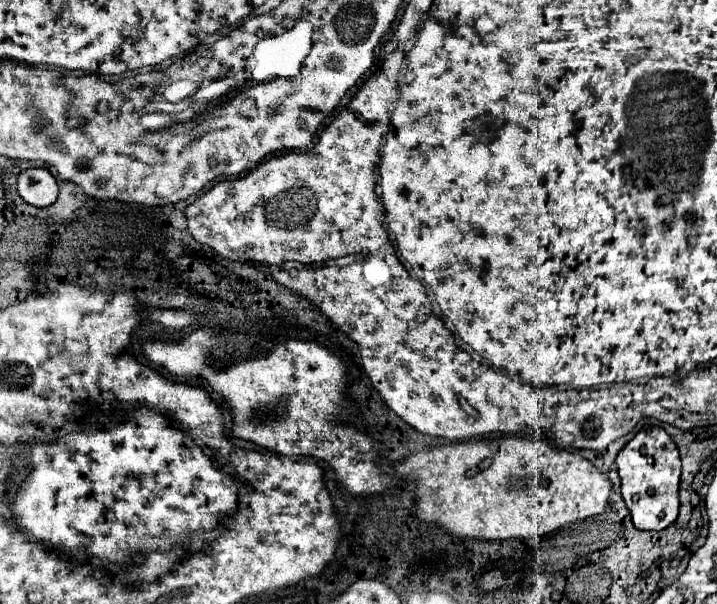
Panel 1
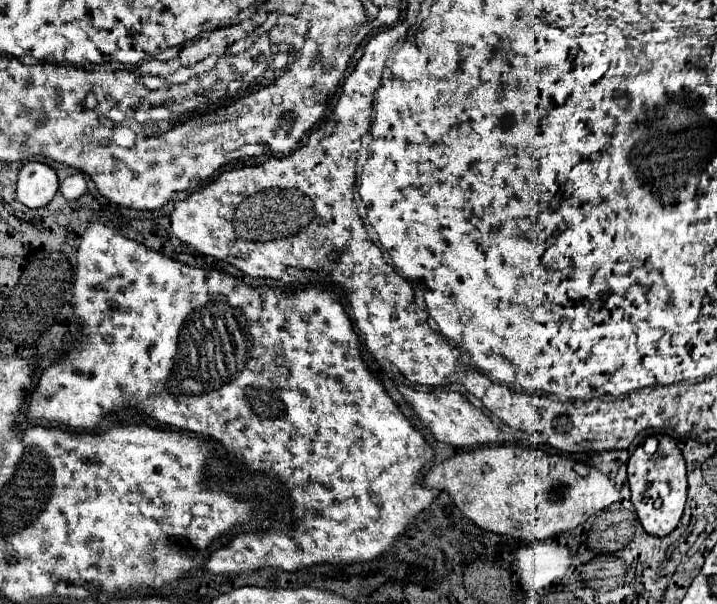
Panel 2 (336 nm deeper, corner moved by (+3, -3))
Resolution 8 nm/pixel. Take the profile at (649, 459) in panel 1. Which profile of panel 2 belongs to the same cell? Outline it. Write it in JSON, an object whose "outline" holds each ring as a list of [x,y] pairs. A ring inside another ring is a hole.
{"outline":[[[661,435],[659,447],[653,455],[647,455],[643,447],[637,447],[629,459],[627,473],[631,485],[631,503],[635,505],[643,529],[655,537],[669,535],[677,527],[687,499],[687,469],[677,443],[671,437]]]}

